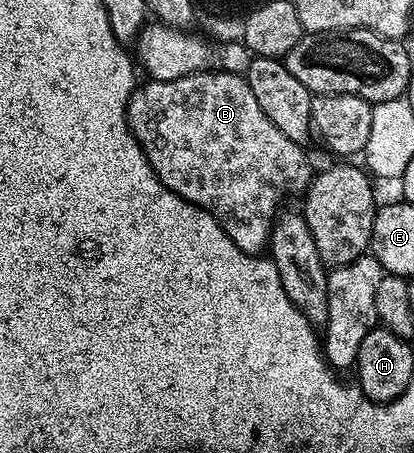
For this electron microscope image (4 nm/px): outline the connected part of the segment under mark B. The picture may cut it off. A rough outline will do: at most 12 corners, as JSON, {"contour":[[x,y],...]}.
{"contour":[[222,69],[136,86],[127,124],[160,181],[250,255],[300,144]]}

